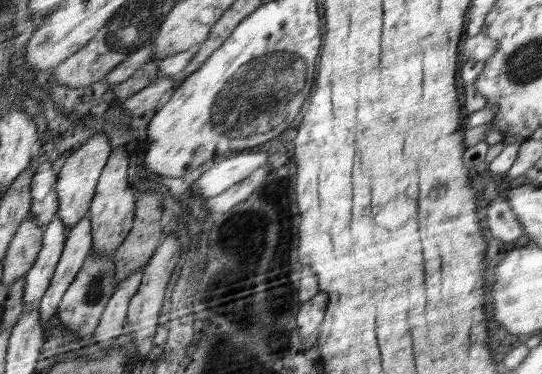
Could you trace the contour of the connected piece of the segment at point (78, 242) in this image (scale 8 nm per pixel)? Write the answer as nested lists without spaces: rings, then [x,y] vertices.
[[[90,214],[67,232],[62,255],[56,265],[51,283],[38,305],[42,325],[46,325],[61,308],[61,301],[69,287],[78,277],[88,255],[93,251],[93,228]]]

